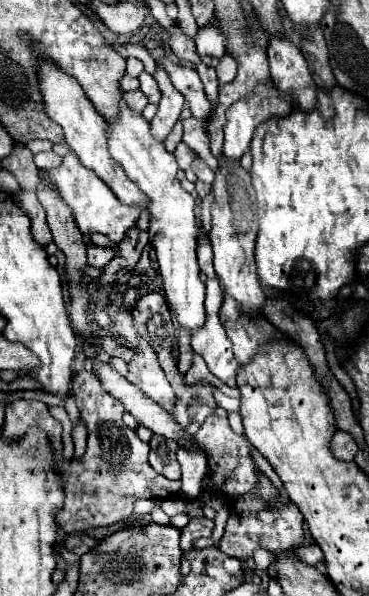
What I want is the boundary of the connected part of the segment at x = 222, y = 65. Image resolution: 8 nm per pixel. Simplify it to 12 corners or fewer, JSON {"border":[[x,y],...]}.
{"border":[[225,55],[215,71],[219,87],[235,79],[237,63]]}

